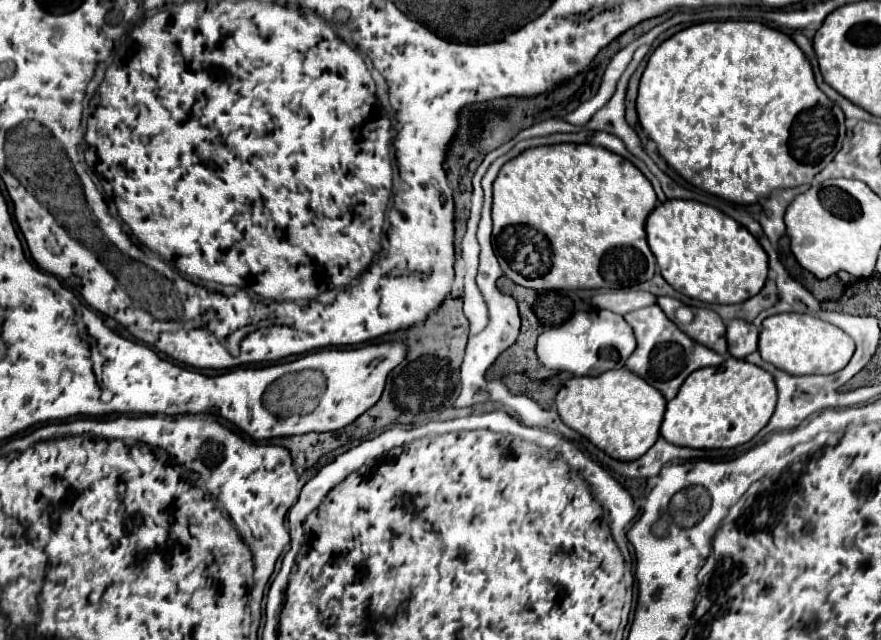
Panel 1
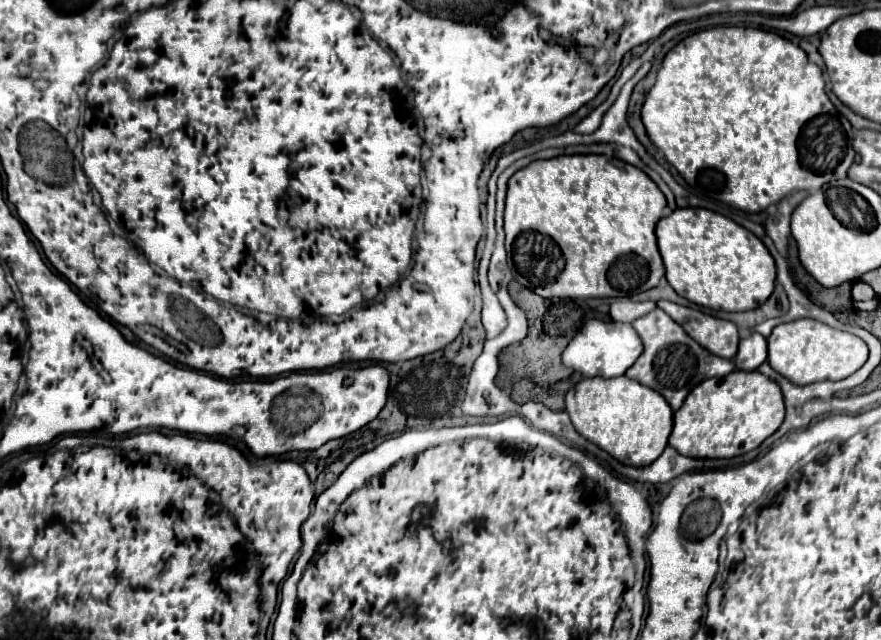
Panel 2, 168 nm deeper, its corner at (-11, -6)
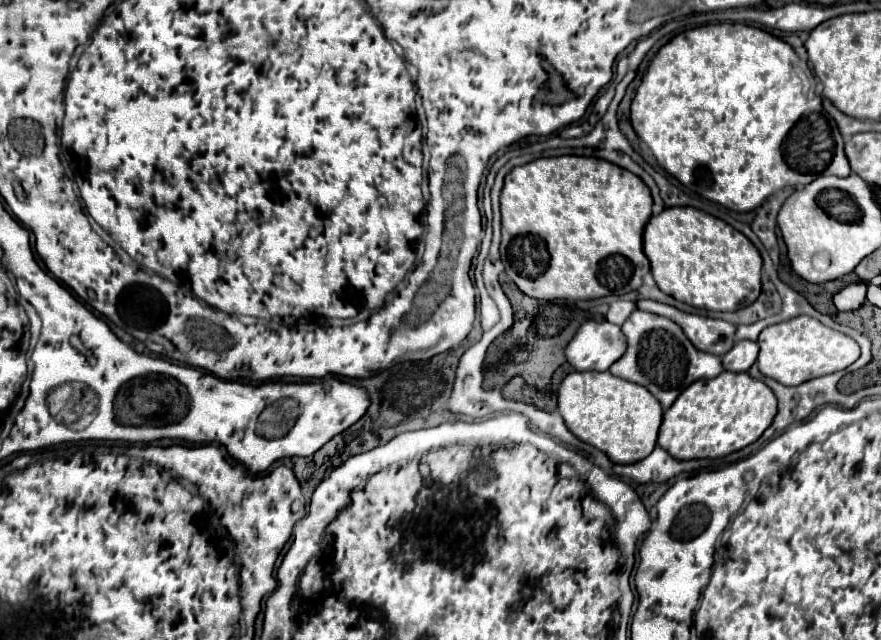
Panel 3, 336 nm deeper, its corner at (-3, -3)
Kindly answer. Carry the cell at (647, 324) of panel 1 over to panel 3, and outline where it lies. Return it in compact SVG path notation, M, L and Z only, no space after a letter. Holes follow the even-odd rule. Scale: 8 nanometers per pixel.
M634 310L622 324L622 332L626 336L628 348L624 356L610 366L610 374L644 386L662 404L664 410L670 408L680 392L686 390L692 382L714 378L724 370L718 356L696 350L682 328L664 316Z

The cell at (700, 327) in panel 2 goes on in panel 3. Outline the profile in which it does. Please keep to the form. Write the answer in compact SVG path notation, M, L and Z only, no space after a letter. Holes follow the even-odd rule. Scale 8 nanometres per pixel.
M638 300L636 308L674 320L686 332L690 342L702 352L724 356L734 346L736 326L730 322L714 320L714 318L706 318L706 316L696 316L696 314L686 314L674 306L660 304L654 300Z

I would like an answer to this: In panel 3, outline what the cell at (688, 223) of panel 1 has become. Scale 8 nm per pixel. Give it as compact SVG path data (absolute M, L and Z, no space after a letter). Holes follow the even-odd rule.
M664 208L658 216L652 216L644 228L642 250L650 260L652 276L658 288L690 306L706 308L714 312L734 312L738 308L750 306L760 294L760 268L762 258L752 242L734 230L730 224L702 212L696 208Z

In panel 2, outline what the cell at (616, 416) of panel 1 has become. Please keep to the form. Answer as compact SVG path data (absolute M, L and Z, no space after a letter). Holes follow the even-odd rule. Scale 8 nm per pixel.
M626 375L614 379L582 379L566 393L566 413L582 437L596 443L620 463L634 467L650 465L662 455L674 415L662 395Z

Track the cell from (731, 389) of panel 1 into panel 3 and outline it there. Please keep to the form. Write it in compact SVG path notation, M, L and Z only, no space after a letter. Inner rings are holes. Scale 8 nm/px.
M722 372L712 380L698 380L664 412L658 446L676 460L722 458L758 440L776 416L776 396L746 372Z

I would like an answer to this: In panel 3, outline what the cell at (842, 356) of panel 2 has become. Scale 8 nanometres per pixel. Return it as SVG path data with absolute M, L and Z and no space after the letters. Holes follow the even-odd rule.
M796 316L786 322L768 326L758 336L760 372L784 386L798 386L810 378L832 374L848 368L860 356L860 346L846 334L822 326L812 316Z

